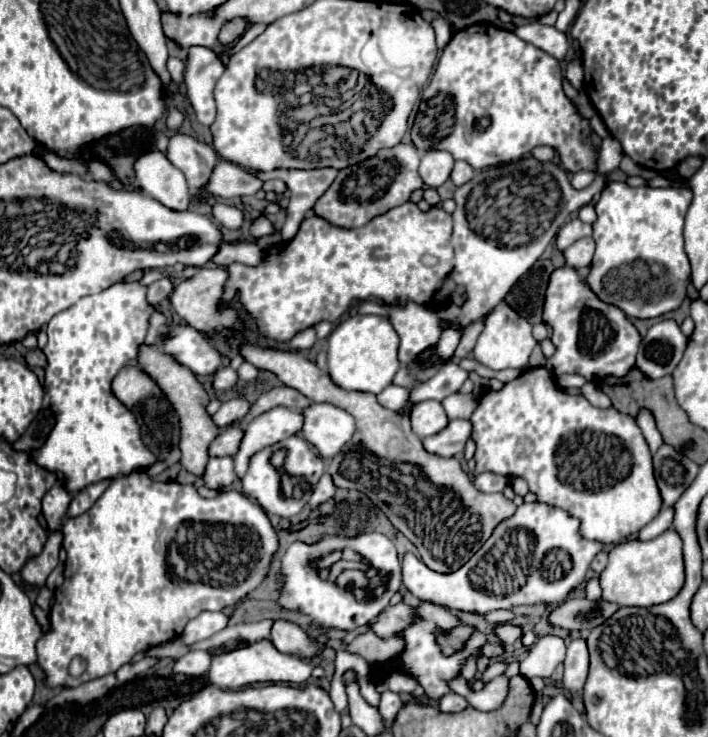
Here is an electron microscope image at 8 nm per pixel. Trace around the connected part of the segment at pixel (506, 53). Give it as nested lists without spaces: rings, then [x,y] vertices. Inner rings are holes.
[[[479,23],[457,31],[443,49],[431,83],[423,89],[421,105],[411,129],[413,145],[419,151],[449,151],[455,159],[463,159],[479,171],[501,163],[513,163],[523,159],[535,147],[547,145],[555,149],[561,159],[561,167],[567,173],[575,175],[579,171],[597,171],[599,149],[591,141],[593,129],[589,121],[581,117],[577,105],[563,93],[561,81],[561,63],[543,49],[519,39],[513,35],[513,31],[499,29],[489,23]]]

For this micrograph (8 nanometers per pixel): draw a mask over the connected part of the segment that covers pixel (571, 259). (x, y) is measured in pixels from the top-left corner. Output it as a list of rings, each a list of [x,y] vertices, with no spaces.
[[[585,237],[585,239],[579,239],[577,243],[573,243],[571,247],[567,247],[563,251],[563,257],[565,257],[565,265],[567,267],[573,267],[573,269],[579,269],[579,271],[585,271],[593,259],[593,253],[595,253],[595,243],[591,237]]]

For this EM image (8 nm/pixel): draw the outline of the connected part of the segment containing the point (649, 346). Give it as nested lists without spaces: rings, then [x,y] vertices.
[[[663,319],[649,327],[647,335],[643,337],[635,367],[649,379],[669,375],[681,361],[685,345],[687,337],[681,333],[679,325],[673,319]]]

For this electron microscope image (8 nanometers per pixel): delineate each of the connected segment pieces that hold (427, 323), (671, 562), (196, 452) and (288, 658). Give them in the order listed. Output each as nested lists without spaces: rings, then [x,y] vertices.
[[[365,301],[359,307],[359,314],[376,314],[390,318],[395,331],[401,337],[399,361],[411,369],[417,369],[415,357],[433,347],[441,335],[439,317],[433,307],[417,305],[409,301],[407,305],[391,305]]]
[[[667,529],[651,541],[629,539],[613,545],[609,551],[609,563],[599,575],[603,599],[621,607],[651,607],[673,599],[685,583],[681,547],[681,537],[673,529]]]
[[[157,337],[157,343],[153,343],[153,345],[141,345],[139,347],[137,367],[141,367],[141,371],[145,371],[161,387],[161,391],[165,391],[165,397],[169,399],[169,403],[173,403],[173,409],[179,415],[179,423],[181,423],[179,449],[181,449],[183,469],[187,469],[193,475],[203,475],[203,469],[209,461],[207,447],[223,431],[223,429],[215,427],[215,423],[211,421],[211,417],[205,411],[205,407],[209,403],[209,395],[205,393],[201,383],[195,379],[193,371],[189,371],[185,365],[177,363],[173,359],[173,355],[165,355],[161,351],[161,337]]]
[[[269,639],[257,641],[257,643],[247,643],[245,647],[233,649],[223,655],[213,655],[211,667],[207,671],[207,677],[211,683],[223,687],[223,689],[241,689],[251,683],[261,683],[261,681],[285,681],[285,683],[305,683],[313,671],[313,665],[309,661],[303,661],[293,655],[285,655],[269,643]]]

